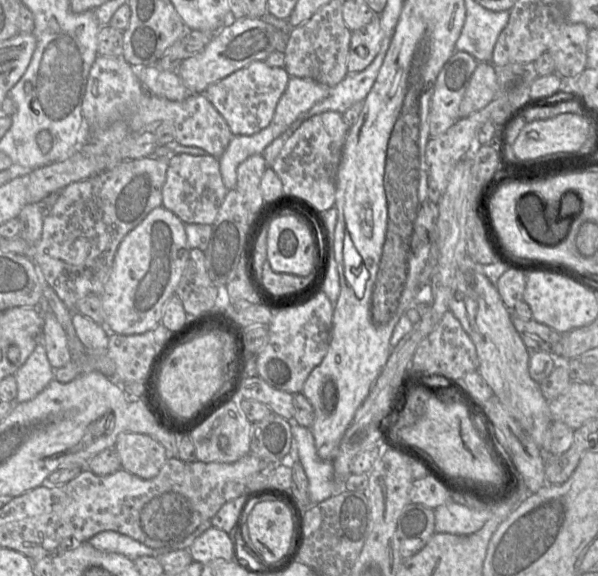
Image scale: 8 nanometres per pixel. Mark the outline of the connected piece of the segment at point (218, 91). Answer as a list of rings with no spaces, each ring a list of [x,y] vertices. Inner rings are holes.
[[[254,61],[211,84],[204,94],[225,119],[233,135],[251,136],[271,123],[276,106],[287,88],[289,78],[284,68],[271,67],[265,61]]]

